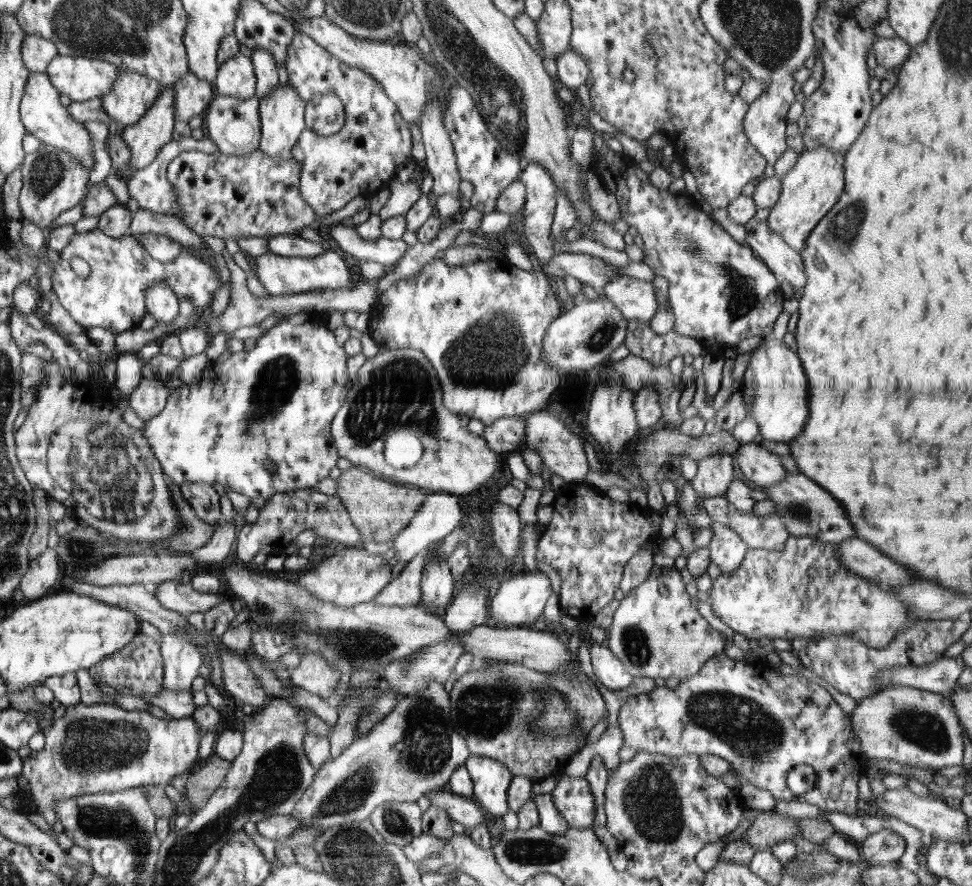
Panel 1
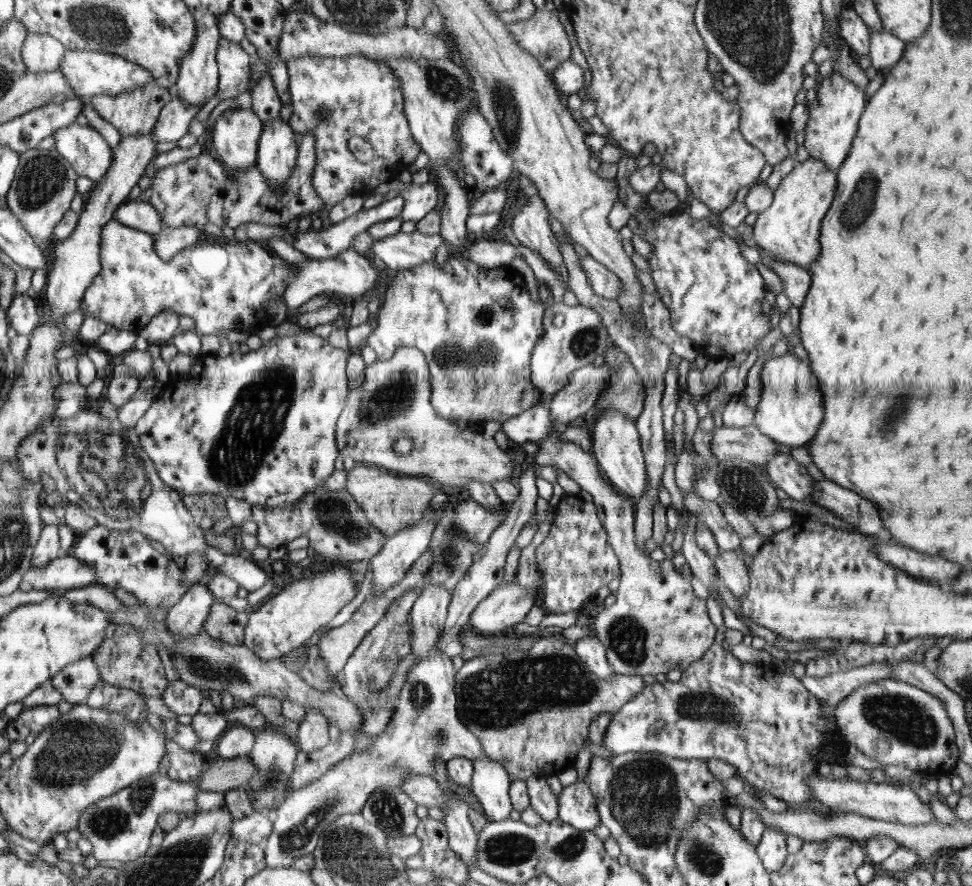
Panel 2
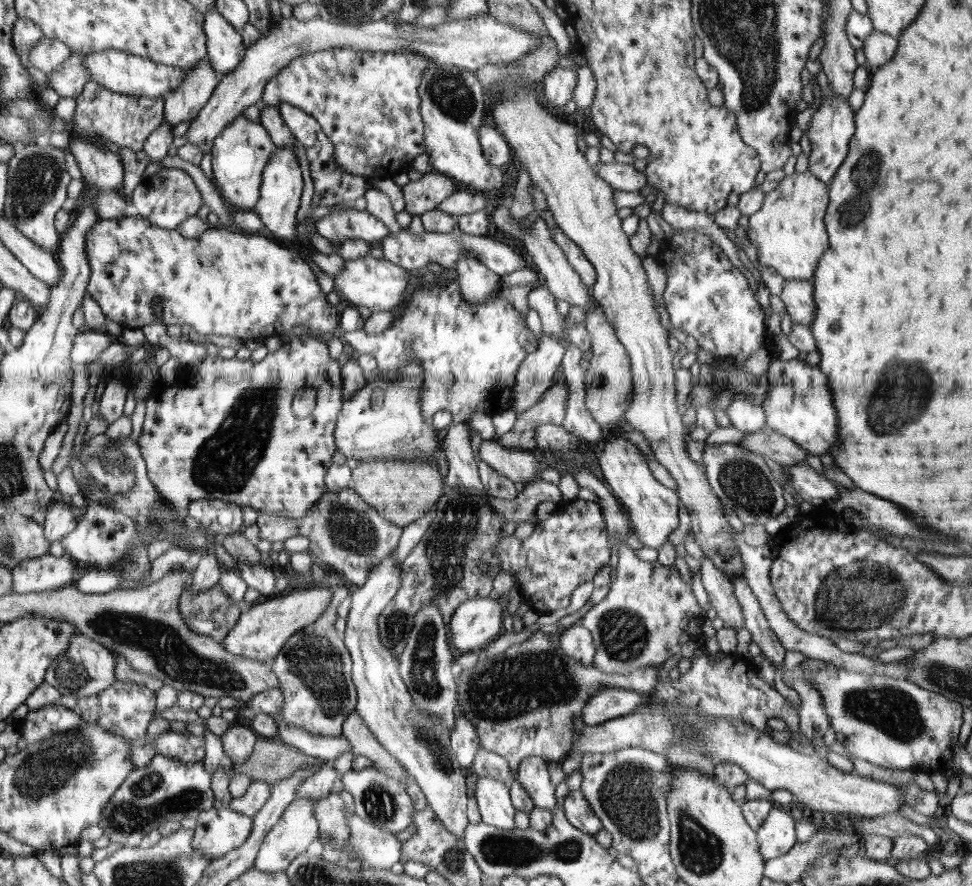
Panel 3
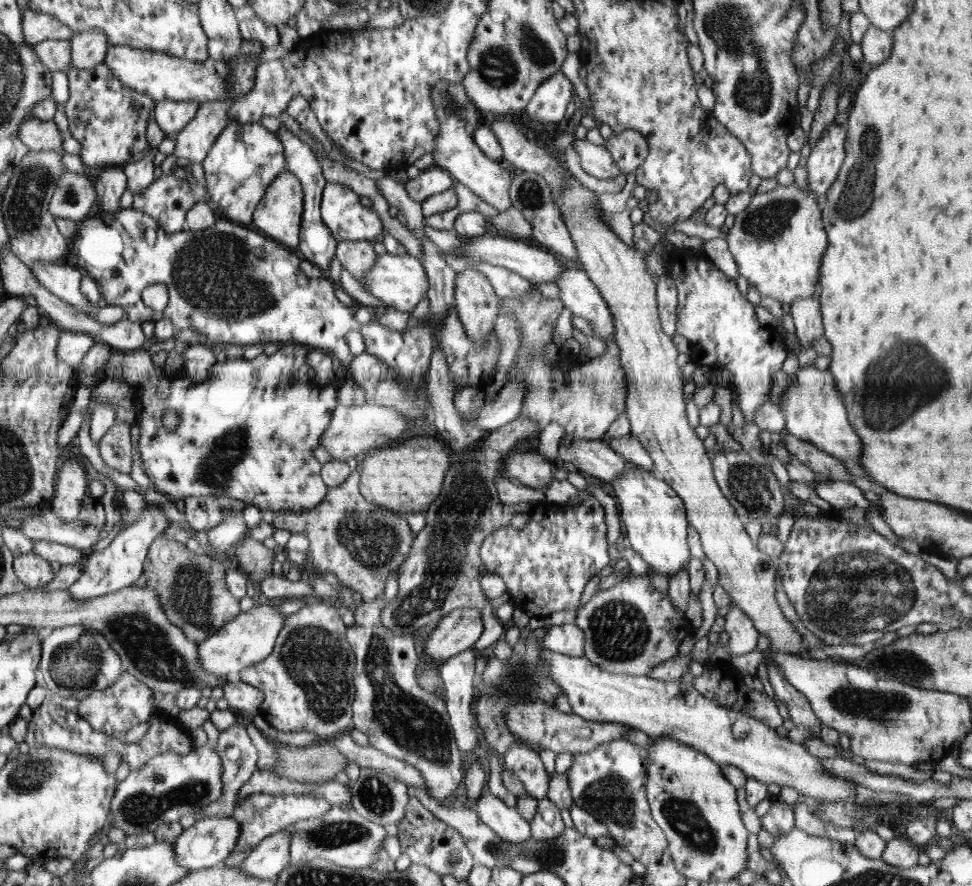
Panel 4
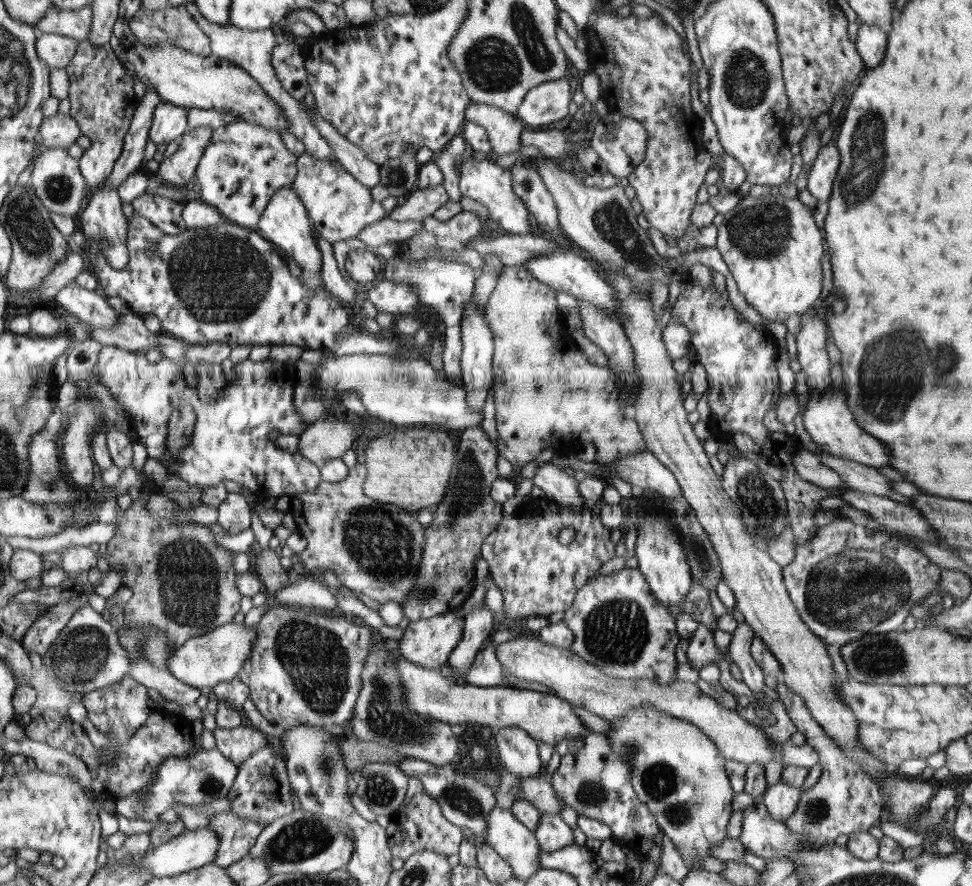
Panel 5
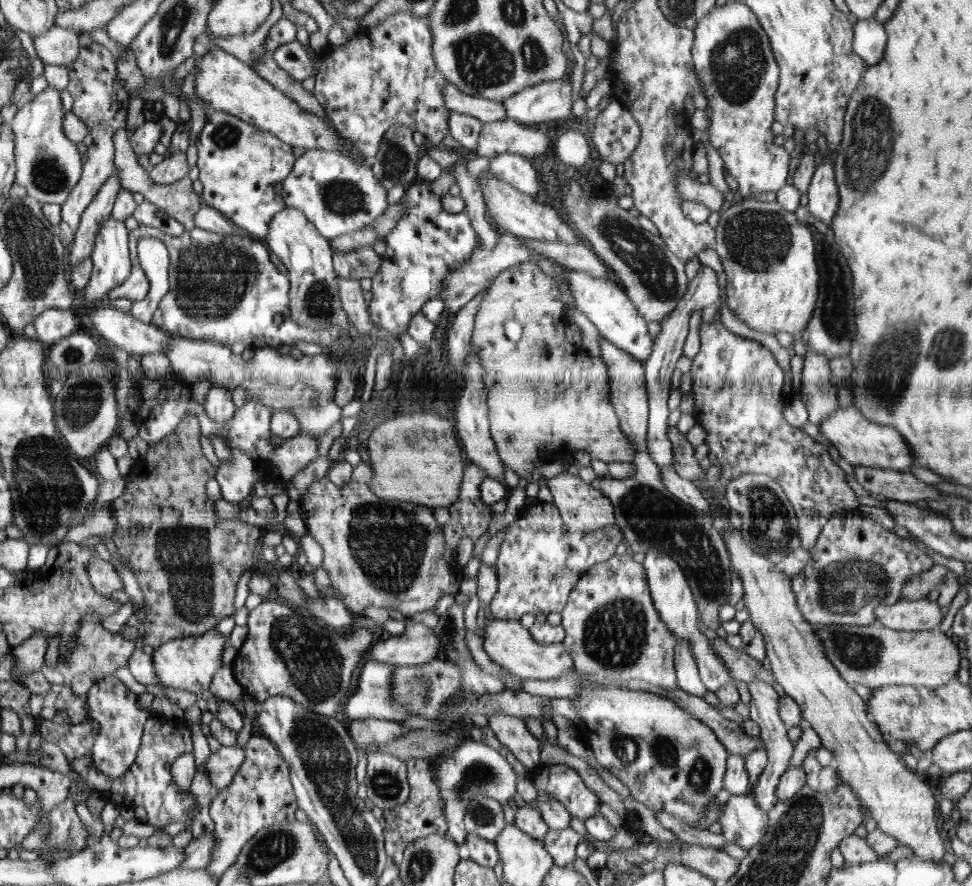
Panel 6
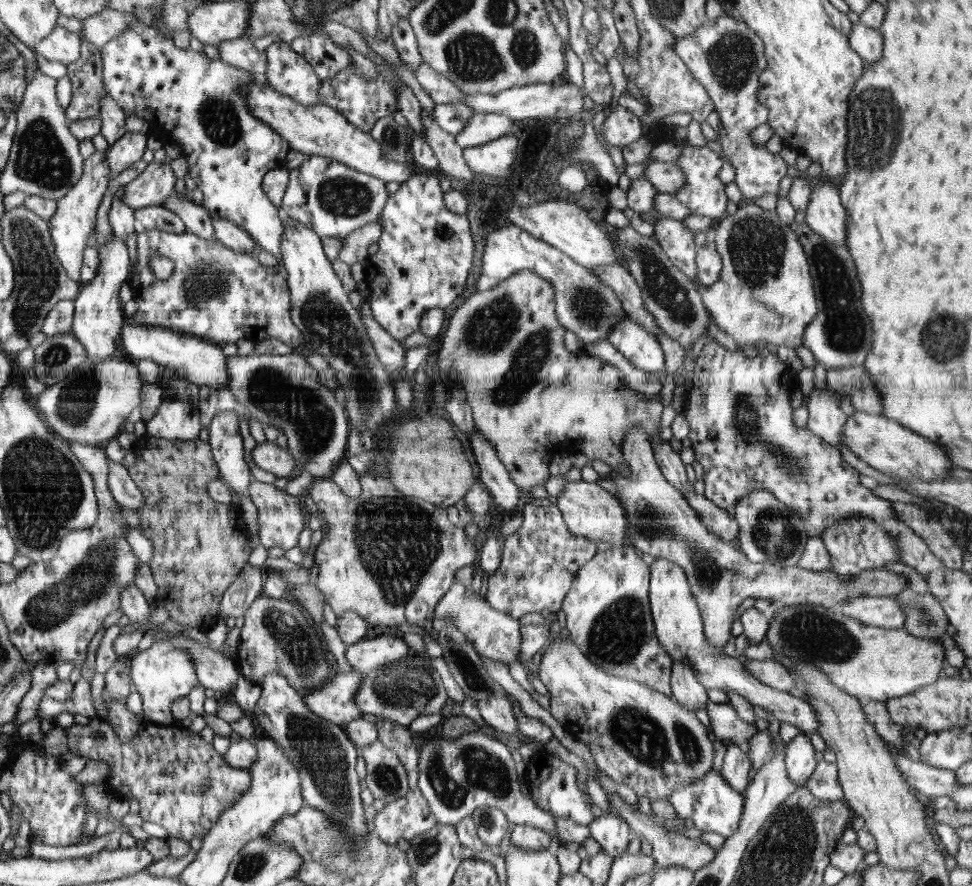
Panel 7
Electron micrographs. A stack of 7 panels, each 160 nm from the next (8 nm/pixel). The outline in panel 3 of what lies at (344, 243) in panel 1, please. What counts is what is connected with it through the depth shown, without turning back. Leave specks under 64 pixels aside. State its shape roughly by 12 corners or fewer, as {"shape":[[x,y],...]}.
{"shape":[[462,232],[382,240],[383,258],[416,272],[473,256],[492,272],[533,268],[512,246]]}

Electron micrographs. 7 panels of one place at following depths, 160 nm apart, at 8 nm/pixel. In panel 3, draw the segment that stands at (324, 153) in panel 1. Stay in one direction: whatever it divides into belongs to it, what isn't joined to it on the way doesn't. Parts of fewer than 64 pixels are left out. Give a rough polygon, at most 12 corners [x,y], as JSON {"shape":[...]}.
{"shape":[[329,48],[284,66],[260,103],[314,117],[371,182],[427,152],[426,58]]}

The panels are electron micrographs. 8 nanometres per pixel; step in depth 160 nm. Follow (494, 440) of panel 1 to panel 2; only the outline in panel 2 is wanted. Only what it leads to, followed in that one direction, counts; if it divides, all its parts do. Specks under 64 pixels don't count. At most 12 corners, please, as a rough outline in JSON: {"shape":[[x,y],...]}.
{"shape":[[546,405],[502,423],[508,445],[539,442],[555,424]]}

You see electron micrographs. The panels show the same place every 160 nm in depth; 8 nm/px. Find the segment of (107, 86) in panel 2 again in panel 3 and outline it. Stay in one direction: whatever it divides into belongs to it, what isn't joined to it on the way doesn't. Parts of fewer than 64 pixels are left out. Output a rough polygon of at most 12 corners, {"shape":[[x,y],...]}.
{"shape":[[109,49],[82,59],[110,92],[174,93],[184,69]]}

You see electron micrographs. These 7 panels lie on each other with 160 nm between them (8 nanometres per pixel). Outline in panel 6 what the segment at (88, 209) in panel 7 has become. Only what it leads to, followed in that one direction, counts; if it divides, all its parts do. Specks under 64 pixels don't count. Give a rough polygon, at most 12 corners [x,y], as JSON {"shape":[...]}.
{"shape":[[87,33],[68,66],[72,113],[89,126],[79,181],[61,206],[70,247],[86,208],[114,175],[114,134],[130,94]]}

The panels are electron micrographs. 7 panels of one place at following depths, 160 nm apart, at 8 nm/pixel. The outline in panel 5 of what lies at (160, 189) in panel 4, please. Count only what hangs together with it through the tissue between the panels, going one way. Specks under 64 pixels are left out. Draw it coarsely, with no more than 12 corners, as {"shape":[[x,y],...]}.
{"shape":[[142,194],[131,203],[134,214],[167,235],[188,230],[180,202]]}

